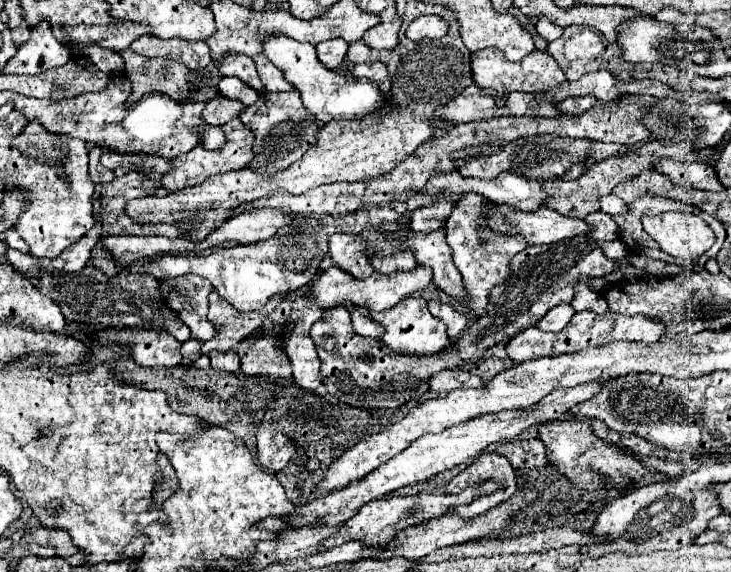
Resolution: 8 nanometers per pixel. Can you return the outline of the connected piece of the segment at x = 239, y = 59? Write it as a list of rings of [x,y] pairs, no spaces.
[[[228,55],[226,61],[220,61],[218,63],[218,71],[222,75],[232,75],[232,77],[238,77],[242,79],[248,87],[256,89],[258,93],[264,93],[264,87],[260,85],[260,77],[256,73],[256,67],[254,67],[254,61],[246,55]]]

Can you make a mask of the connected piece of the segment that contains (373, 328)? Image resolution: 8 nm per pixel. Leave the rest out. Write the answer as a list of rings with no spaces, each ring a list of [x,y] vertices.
[[[360,309],[352,311],[352,323],[354,323],[354,331],[362,337],[372,337],[372,339],[382,339],[384,335],[384,325],[374,321],[372,317],[364,315]]]

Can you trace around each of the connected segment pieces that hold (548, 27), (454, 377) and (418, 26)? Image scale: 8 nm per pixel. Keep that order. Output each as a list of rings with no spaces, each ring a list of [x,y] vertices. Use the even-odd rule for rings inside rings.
[[[540,17],[538,23],[536,23],[536,31],[542,31],[542,37],[546,41],[552,41],[552,39],[558,39],[562,35],[562,27],[546,21],[546,17]]]
[[[444,369],[436,375],[432,375],[428,379],[428,389],[442,393],[442,391],[450,391],[450,389],[466,389],[466,387],[478,387],[484,385],[480,377],[462,371],[462,369]]]
[[[416,19],[408,27],[408,35],[412,41],[420,41],[424,37],[428,39],[440,39],[448,31],[448,21],[444,19]]]

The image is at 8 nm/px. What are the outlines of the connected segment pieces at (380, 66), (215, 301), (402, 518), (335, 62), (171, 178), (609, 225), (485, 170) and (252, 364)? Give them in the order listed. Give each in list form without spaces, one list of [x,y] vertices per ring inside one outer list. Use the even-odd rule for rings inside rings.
[[[369,62],[355,65],[353,69],[355,78],[374,79],[378,87],[388,93],[390,91],[390,77],[388,77],[387,67],[382,62]]]
[[[212,291],[208,296],[207,317],[212,324],[220,327],[220,331],[218,331],[218,337],[214,337],[202,345],[200,353],[208,355],[210,351],[222,351],[224,353],[228,349],[236,349],[236,345],[242,339],[246,339],[250,333],[254,333],[262,327],[268,313],[274,311],[276,305],[278,305],[278,299],[270,299],[262,309],[242,313],[242,311],[236,311],[228,301],[222,301],[222,297],[218,297]]]
[[[488,481],[482,485],[472,485],[468,489],[464,489],[460,495],[436,495],[436,493],[420,493],[420,495],[412,495],[412,497],[390,497],[390,499],[376,499],[366,503],[354,517],[350,517],[348,521],[342,523],[342,527],[322,543],[322,551],[330,549],[330,547],[338,547],[346,541],[362,541],[366,547],[374,547],[374,545],[386,545],[386,541],[390,541],[390,537],[394,535],[394,531],[406,529],[410,525],[420,525],[432,517],[442,517],[450,507],[456,505],[464,505],[470,503],[472,499],[476,499],[478,495],[484,493],[494,493],[498,489],[496,483]]]
[[[336,37],[336,39],[330,39],[330,41],[318,43],[318,45],[316,45],[316,51],[318,51],[318,59],[320,59],[326,67],[336,69],[336,67],[342,63],[346,51],[348,51],[348,43],[346,43],[344,39]]]
[[[238,117],[230,119],[226,125],[222,125],[222,129],[224,129],[224,133],[228,137],[228,143],[224,145],[224,149],[220,149],[220,151],[206,151],[206,149],[200,149],[200,145],[198,145],[194,151],[186,153],[182,157],[172,159],[172,169],[162,177],[162,187],[166,189],[166,193],[200,185],[202,181],[206,181],[212,175],[220,175],[220,173],[244,169],[252,161],[252,157],[254,157],[254,151],[252,151],[254,131],[248,129]]]
[[[590,213],[590,217],[586,217],[586,223],[592,225],[592,229],[588,232],[588,237],[598,241],[614,241],[618,239],[618,225],[612,221],[612,215],[608,213]]]
[[[538,135],[538,137],[524,137],[522,141],[514,141],[514,145],[508,145],[506,149],[498,151],[490,157],[478,157],[474,161],[466,161],[460,167],[460,173],[464,177],[480,177],[480,179],[496,179],[502,171],[514,171],[524,173],[528,177],[542,177],[542,179],[554,179],[562,177],[562,173],[574,163],[586,159],[586,145],[590,141],[586,139],[568,139],[558,135]]]
[[[270,337],[266,341],[258,341],[254,349],[246,349],[246,341],[238,345],[238,357],[240,357],[240,371],[246,375],[262,375],[262,377],[290,377],[292,367],[290,361],[282,349],[282,345],[274,345]]]

